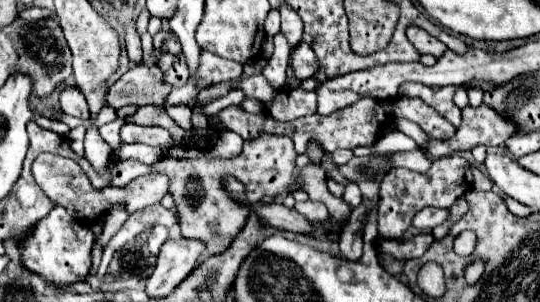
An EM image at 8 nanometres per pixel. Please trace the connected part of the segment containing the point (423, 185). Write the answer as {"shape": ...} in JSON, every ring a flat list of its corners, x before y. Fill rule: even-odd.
{"shape":[[458,155,437,159,433,162,429,175,413,173,409,169,393,167,381,179,379,193,379,235,385,239,401,239,403,233,411,227,411,221,417,211,423,207,451,207,455,199,469,191,467,183,469,163]]}

